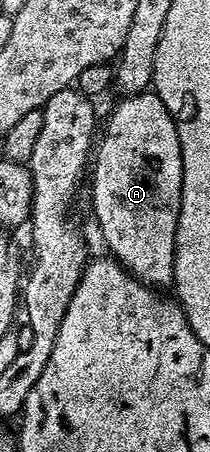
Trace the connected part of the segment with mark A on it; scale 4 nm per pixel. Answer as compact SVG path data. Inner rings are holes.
M154 91L133 93L122 100L107 126L102 126L93 153L91 209L104 243L111 248L110 256L144 285L170 286L175 279L175 236L183 182L177 127Z

